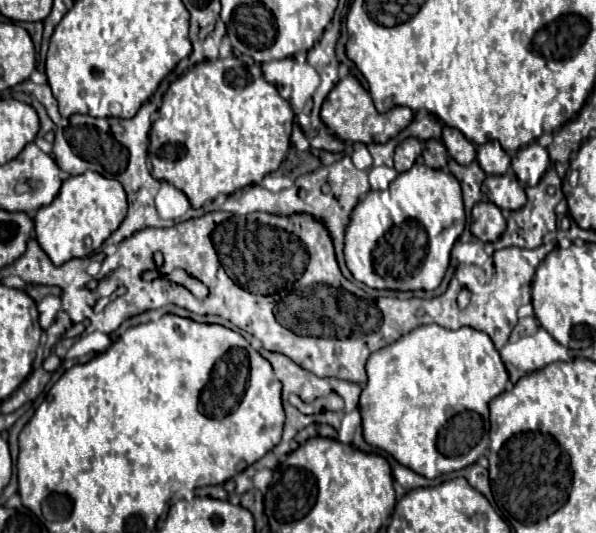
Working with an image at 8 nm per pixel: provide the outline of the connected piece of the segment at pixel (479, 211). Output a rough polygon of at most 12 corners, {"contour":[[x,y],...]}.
{"contour":[[480,201],[472,207],[470,231],[494,243],[506,229],[502,211]]}

